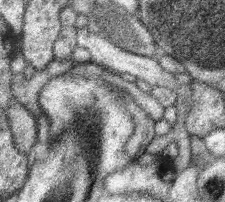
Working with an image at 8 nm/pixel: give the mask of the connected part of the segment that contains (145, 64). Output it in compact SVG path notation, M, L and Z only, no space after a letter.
M88 27L76 29L76 47L84 47L84 49L88 51L88 55L90 55L90 63L96 65L96 67L102 67L102 69L112 71L112 73L118 73L118 75L120 75L120 73L130 73L130 75L134 75L136 79L146 81L150 87L156 87L156 85L158 85L158 87L174 87L174 93L176 93L176 97L178 97L178 99L176 99L178 121L176 121L176 127L170 129L168 135L164 135L164 139L166 139L166 141L172 141L172 139L174 139L174 141L178 143L178 147L180 147L180 155L176 155L176 159L172 159L172 165L174 165L176 169L190 165L194 157L192 157L192 153L190 153L190 135L188 135L188 131L186 131L186 127L184 127L186 111L188 111L190 105L192 105L192 89L190 89L190 85L178 85L178 81L174 81L174 75L168 73L168 71L164 71L164 69L160 69L160 65L158 65L158 61L156 61L154 57L134 55L134 53L130 53L130 51L126 51L126 49L114 45L110 39L102 37L102 35L98 35L98 33L88 31Z

